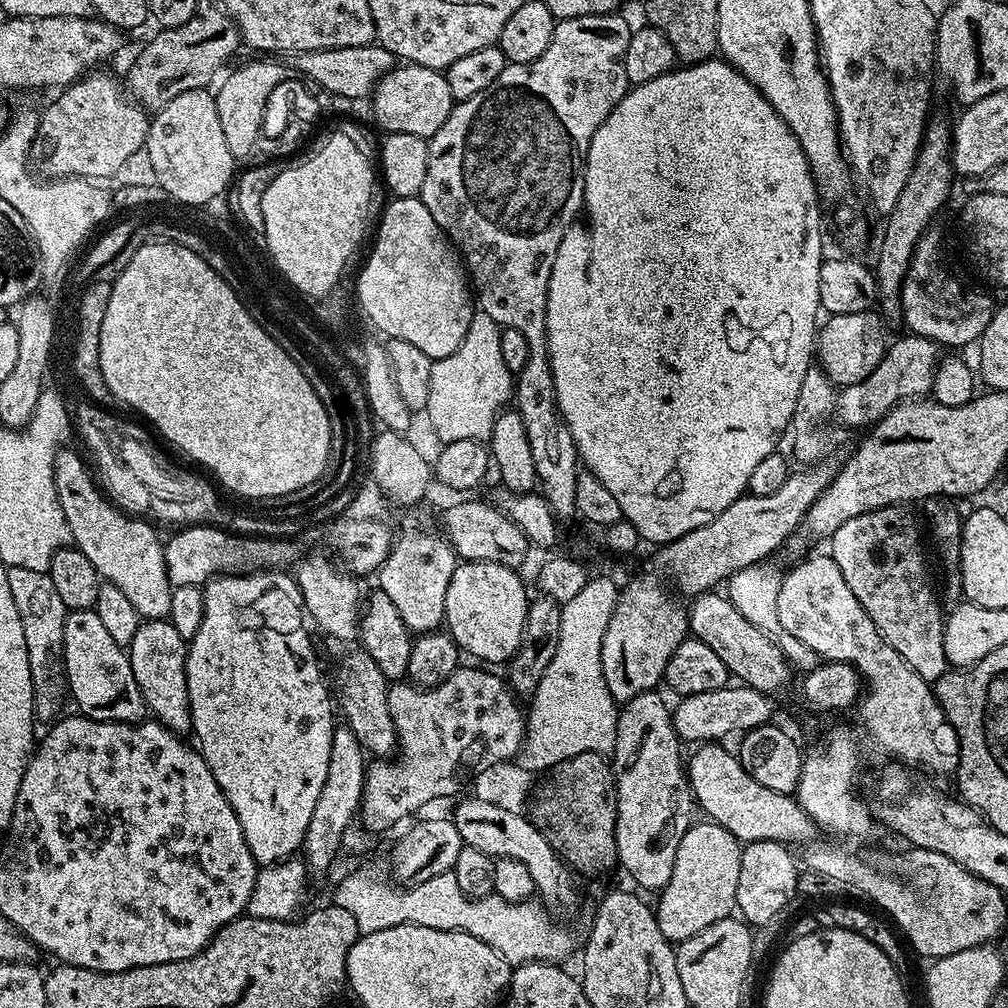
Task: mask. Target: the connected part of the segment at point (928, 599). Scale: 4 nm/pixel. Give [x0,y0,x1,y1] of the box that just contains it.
[830,506,950,682]

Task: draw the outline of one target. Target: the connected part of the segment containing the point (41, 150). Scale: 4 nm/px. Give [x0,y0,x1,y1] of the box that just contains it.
[31,75,149,182]

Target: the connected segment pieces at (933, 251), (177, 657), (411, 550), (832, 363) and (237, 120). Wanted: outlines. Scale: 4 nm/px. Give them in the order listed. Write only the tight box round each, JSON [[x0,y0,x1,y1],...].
[[900,232,997,350],[127,619,192,734],[378,516,458,634],[814,311,886,386],[214,58,294,161]]

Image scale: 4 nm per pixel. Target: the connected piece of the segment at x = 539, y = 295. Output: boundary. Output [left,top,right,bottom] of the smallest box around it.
[418,14,633,520]

